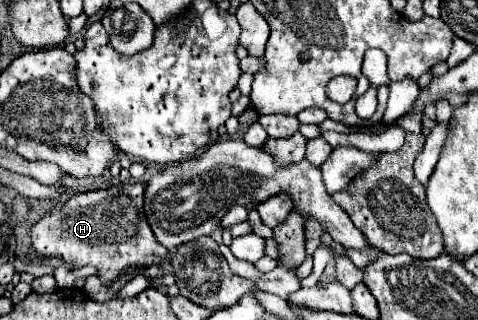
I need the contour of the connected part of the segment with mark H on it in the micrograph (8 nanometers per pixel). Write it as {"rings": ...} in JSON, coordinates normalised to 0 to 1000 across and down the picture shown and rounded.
{"rings":[[[262,572],[228,591],[182,597],[144,616],[119,641],[107,672],[65,716],[65,753],[90,803],[123,803],[157,828],[195,828],[207,841],[211,878],[241,878],[262,834],[333,828],[354,784],[328,759],[320,722],[295,659],[303,572]]]}

